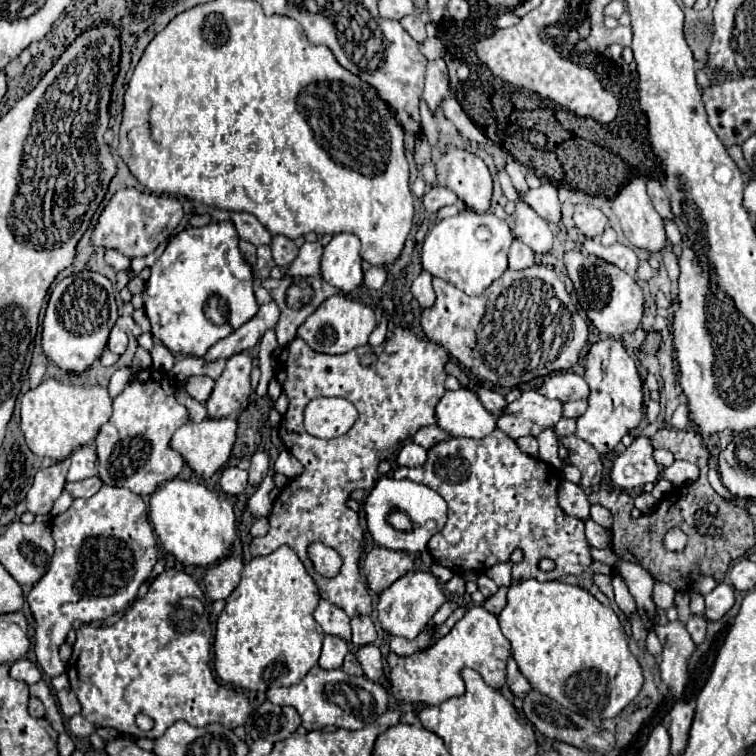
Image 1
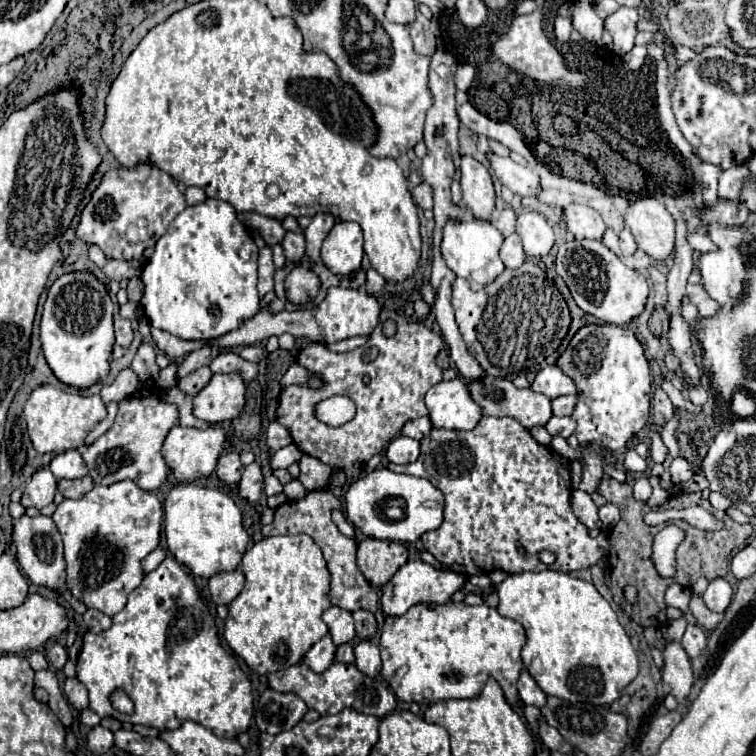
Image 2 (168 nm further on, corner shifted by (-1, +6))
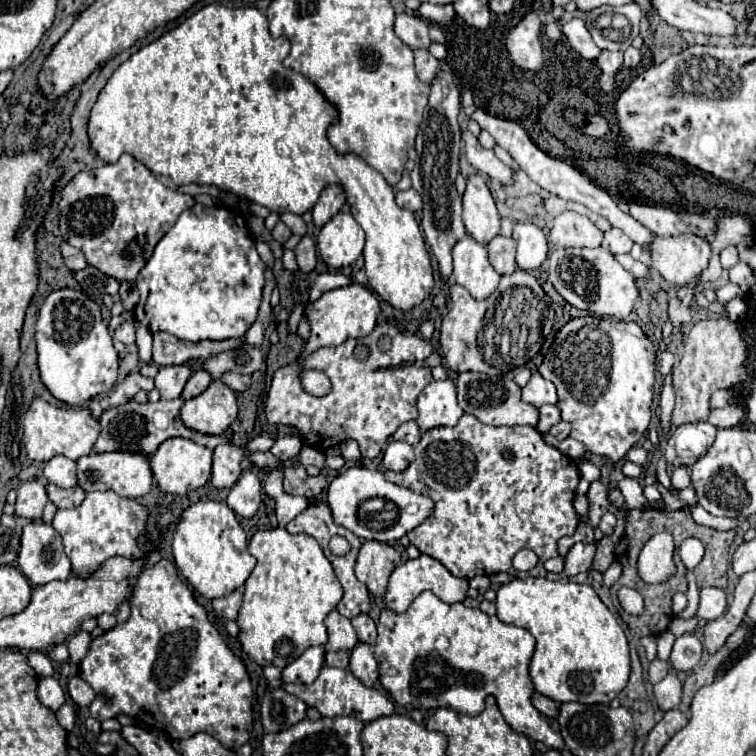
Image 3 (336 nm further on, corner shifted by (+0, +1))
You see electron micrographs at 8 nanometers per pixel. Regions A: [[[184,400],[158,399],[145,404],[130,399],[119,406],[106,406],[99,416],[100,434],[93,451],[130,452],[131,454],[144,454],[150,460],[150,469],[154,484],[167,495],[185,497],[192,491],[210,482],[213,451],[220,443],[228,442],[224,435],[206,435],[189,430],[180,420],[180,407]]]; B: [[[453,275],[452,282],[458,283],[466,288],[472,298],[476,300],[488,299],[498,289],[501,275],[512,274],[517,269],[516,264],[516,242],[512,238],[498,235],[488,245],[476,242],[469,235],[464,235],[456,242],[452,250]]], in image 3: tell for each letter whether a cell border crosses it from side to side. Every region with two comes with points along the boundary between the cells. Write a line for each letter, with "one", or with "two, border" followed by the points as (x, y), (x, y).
A: two, border (212, 451), (205, 445), (191, 439), (175, 436), (168, 437), (153, 452), (149, 459)
B: two, border (487, 245), (489, 263), (500, 275)

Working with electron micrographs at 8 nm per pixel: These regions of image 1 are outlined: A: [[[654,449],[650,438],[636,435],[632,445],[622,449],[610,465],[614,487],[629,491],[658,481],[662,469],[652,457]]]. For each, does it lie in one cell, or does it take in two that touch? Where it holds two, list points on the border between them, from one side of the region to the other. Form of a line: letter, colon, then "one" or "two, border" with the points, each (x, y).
A: one

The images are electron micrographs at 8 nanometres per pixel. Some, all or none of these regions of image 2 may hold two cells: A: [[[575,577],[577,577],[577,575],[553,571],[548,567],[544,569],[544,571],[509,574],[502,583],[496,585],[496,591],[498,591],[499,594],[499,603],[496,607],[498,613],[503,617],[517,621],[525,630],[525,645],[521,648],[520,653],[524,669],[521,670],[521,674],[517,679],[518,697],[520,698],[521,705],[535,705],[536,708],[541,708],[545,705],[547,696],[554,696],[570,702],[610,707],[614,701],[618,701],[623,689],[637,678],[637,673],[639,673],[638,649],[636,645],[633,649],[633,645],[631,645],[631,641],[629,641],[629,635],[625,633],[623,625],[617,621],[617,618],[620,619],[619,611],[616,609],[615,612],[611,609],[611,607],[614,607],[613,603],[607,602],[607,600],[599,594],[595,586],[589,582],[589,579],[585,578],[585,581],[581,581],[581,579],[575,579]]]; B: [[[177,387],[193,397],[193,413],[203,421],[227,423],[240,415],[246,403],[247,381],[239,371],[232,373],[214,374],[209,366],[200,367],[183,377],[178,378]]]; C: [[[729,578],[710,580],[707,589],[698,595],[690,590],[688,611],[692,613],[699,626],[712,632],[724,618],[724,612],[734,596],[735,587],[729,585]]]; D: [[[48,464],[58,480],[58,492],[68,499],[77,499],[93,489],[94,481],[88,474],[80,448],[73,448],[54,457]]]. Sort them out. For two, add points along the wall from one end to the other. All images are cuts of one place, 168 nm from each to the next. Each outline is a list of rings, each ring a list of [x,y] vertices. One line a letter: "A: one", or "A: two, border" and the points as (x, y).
A: two, border (524, 667), (534, 682), (548, 695)
B: two, border (213, 373), (208, 382), (194, 397)
C: two, border (702, 595), (702, 601), (710, 610), (723, 614)
D: two, border (87, 474), (76, 478), (60, 478), (58, 480)

